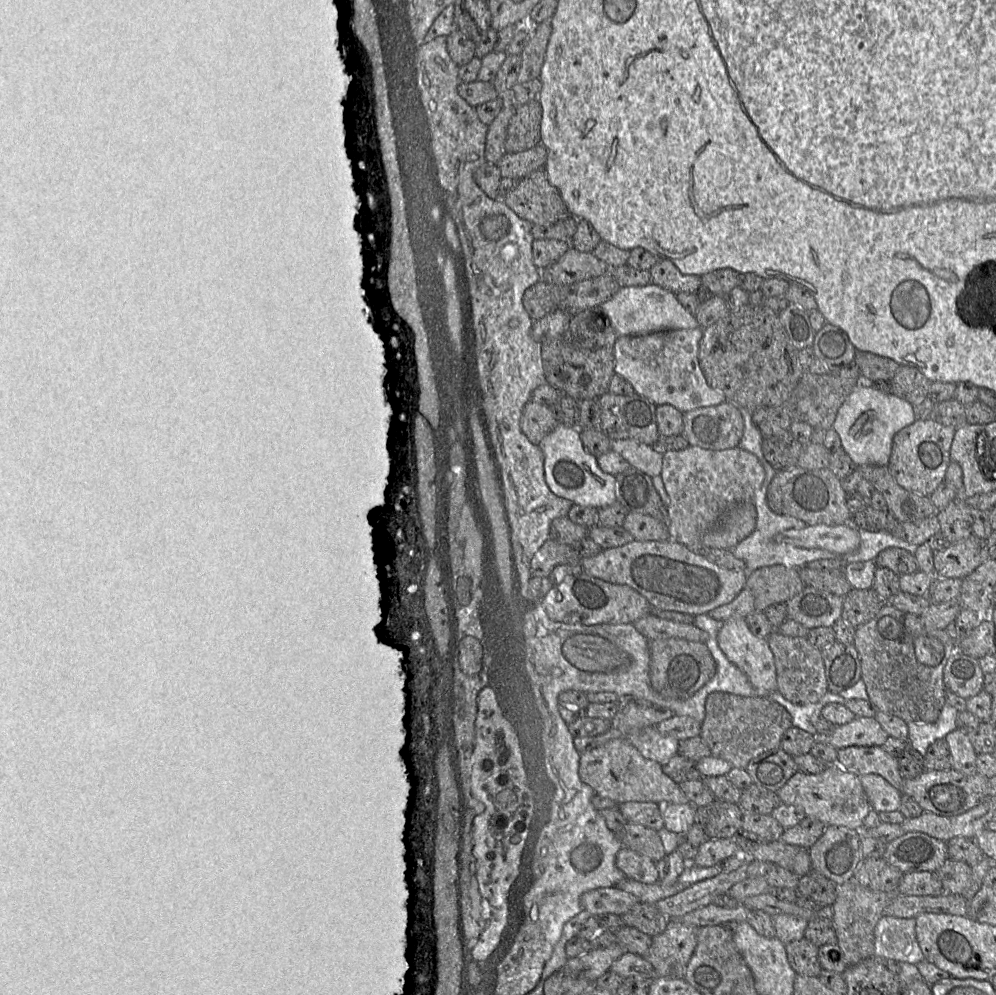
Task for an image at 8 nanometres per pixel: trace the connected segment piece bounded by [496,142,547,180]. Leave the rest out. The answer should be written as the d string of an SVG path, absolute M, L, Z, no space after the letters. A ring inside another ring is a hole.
M543 144L532 149L508 154L505 153L496 164L502 178L521 180L537 169L544 168L547 160L547 150Z

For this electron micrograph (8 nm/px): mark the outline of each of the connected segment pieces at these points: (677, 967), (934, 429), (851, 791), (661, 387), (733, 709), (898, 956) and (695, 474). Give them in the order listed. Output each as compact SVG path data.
M679 919L668 920L665 930L652 937L646 955L640 956L650 962L656 977L683 978L696 949L699 928Z
M931 418L917 419L895 434L888 468L895 481L903 488L923 496L930 496L944 481L950 449L956 428L945 426Z
M838 763L826 764L826 768L819 774L809 774L798 770L777 792L782 803L801 807L806 817L814 818L826 826L847 827L861 829L864 820L872 809L869 799L863 788L861 778L843 769Z
M701 327L618 336L613 346L614 372L655 405L669 404L682 413L724 403L727 401L724 393L708 385L700 368L698 349L702 336Z
M715 691L706 700L700 736L713 756L726 760L732 768L745 769L753 758L779 748L784 733L792 726L787 710L769 696L744 697Z
M883 915L875 927L874 955L913 965L924 960L916 938L915 918Z
M689 445L685 449L668 450L663 454L661 478L669 497L666 509L670 521L670 539L696 551L703 547L702 536L718 522L727 509L741 503L753 503L754 494L764 481L765 471L754 454L738 446L726 450L709 450Z

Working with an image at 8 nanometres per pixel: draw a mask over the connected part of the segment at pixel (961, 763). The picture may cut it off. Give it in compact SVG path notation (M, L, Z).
M955 729L944 738L949 746L952 768L964 774L977 773L977 753L967 732Z

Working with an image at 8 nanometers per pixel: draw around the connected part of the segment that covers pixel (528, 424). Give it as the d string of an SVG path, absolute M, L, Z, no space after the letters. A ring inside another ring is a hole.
M528 401L520 418L520 427L529 441L539 446L541 440L558 424L551 407Z

